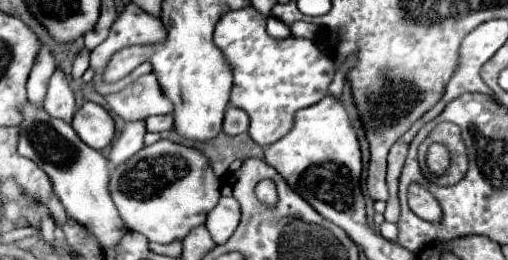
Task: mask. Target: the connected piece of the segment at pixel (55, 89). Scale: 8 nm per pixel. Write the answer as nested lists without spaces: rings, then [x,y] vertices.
[[[56,67],[50,85],[48,85],[48,93],[44,99],[44,107],[48,109],[48,113],[52,113],[52,117],[60,117],[64,121],[72,121],[74,113],[76,113],[76,101],[74,101],[74,93],[68,85],[68,79],[64,75],[64,71],[60,67]]]

